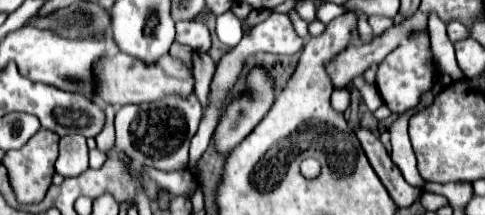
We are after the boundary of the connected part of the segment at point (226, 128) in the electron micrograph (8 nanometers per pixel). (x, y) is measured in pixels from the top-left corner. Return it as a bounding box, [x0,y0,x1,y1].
[214,68,274,152]

